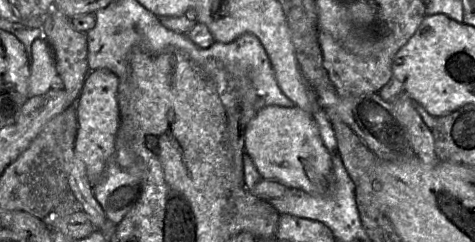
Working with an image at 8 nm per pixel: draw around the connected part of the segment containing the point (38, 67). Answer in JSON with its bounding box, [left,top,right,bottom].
[28,37,58,97]

